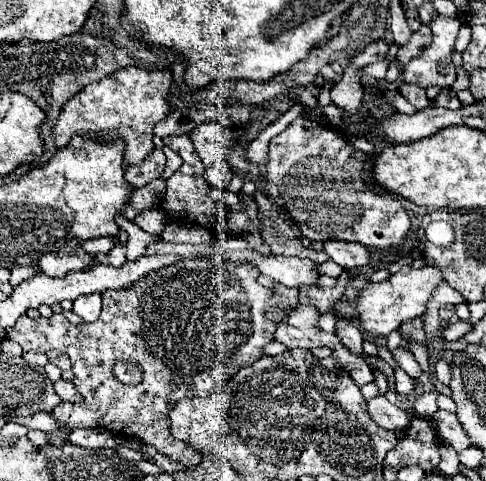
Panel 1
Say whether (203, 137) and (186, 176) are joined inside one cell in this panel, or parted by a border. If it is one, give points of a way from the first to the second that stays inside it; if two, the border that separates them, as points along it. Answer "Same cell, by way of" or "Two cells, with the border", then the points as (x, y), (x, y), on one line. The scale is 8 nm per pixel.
Two cells, with the border (190, 133), (194, 148), (205, 166), (205, 179), (208, 181), (208, 184), (212, 184), (215, 188)

